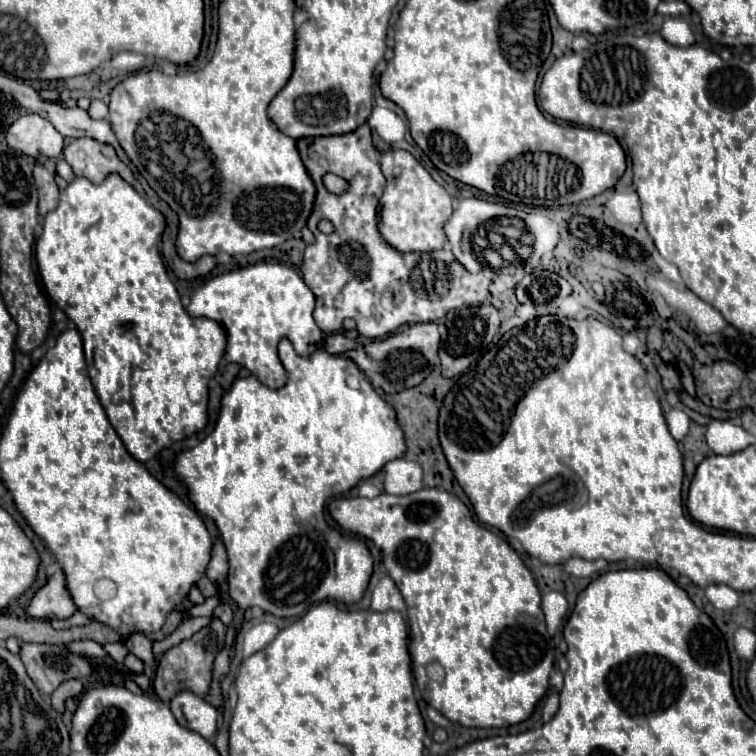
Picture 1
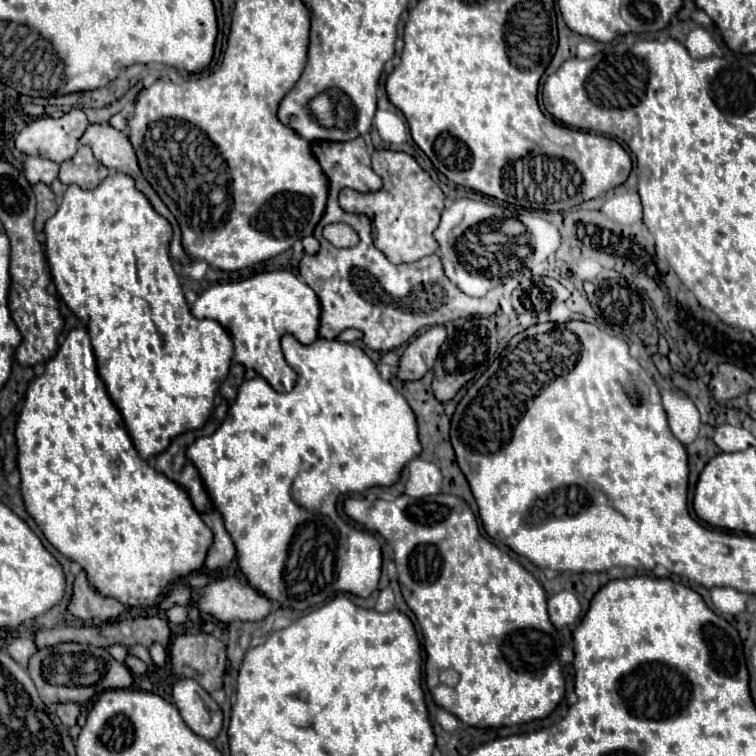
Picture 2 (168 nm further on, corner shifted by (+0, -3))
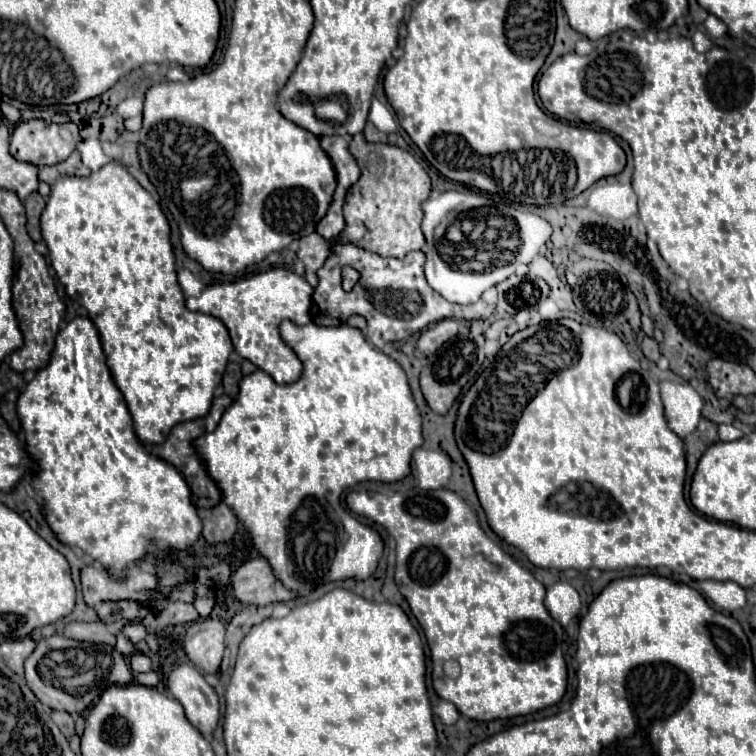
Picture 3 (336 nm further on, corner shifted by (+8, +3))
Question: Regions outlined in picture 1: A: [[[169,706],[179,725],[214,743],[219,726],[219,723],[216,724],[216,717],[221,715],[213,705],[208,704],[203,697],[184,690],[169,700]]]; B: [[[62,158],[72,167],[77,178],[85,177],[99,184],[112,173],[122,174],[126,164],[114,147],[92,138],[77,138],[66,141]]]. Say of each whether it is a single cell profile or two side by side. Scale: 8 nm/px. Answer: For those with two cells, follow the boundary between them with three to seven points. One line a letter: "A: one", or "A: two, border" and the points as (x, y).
A: one
B: one

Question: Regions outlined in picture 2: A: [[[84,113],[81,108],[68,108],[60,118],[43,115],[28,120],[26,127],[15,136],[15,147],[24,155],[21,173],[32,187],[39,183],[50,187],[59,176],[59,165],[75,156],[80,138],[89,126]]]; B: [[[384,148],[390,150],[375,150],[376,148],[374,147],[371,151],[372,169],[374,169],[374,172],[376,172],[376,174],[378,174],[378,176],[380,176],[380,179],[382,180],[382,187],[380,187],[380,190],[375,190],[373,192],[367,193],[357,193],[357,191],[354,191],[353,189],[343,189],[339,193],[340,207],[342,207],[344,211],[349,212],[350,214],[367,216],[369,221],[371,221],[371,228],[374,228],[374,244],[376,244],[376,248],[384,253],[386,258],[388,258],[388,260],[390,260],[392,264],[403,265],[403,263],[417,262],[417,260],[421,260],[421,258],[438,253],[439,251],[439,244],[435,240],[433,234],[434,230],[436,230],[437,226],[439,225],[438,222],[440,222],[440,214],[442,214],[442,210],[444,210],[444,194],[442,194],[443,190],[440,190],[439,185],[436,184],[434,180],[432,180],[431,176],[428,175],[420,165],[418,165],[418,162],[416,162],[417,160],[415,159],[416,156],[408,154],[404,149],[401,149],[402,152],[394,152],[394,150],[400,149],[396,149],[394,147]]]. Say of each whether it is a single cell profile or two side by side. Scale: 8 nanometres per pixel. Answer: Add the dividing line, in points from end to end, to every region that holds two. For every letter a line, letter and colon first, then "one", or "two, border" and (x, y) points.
A: two, border (24, 155), (51, 159), (58, 165)
B: one

